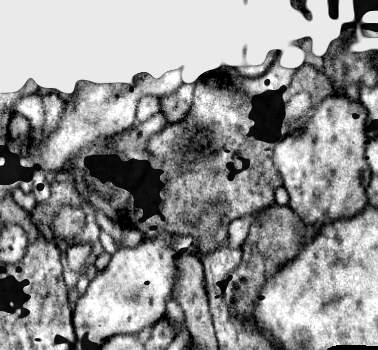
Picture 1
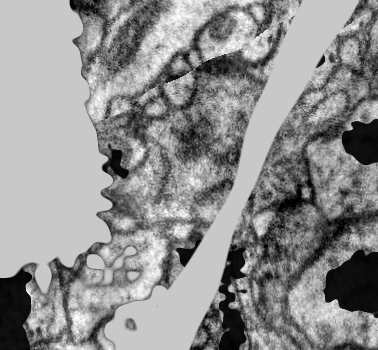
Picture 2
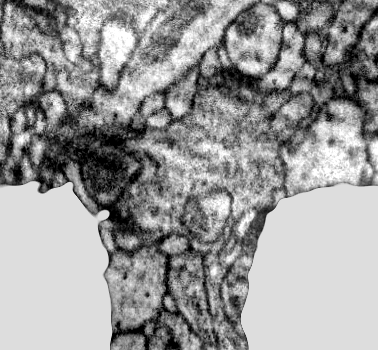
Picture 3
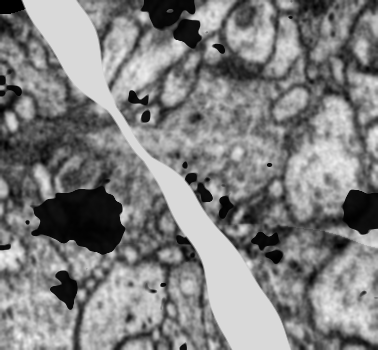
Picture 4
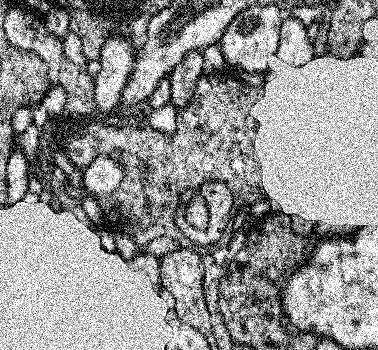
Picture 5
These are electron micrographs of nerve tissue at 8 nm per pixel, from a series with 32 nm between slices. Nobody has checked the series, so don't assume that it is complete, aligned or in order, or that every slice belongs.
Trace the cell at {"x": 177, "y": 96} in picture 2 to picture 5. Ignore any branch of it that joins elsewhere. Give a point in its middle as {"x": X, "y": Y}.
{"x": 189, "y": 71}

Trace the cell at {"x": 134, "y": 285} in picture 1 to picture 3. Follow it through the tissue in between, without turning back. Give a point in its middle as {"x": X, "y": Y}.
{"x": 129, "y": 291}

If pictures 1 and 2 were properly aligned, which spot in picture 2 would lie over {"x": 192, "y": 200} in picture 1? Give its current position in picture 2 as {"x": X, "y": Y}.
{"x": 197, "y": 188}

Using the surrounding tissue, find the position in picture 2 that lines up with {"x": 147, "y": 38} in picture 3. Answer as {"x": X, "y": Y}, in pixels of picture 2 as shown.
{"x": 112, "y": 38}

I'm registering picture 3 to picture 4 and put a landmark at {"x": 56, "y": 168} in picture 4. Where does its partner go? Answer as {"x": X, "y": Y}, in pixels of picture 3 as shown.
{"x": 84, "y": 164}

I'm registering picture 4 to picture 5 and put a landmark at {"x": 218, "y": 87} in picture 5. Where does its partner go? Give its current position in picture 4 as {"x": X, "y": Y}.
{"x": 220, "y": 76}

